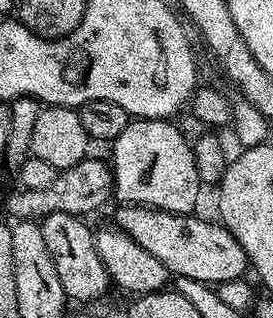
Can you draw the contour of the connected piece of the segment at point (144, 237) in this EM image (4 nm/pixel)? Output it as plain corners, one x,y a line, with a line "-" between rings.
123,204
120,209
114,220
117,227
129,234
133,242
145,246
149,254
161,258
172,277
184,276
202,284
218,286
221,282
242,280
248,275
247,254
241,248
241,242
237,242
222,223
214,219
202,220
199,214
166,212
160,208
148,208
145,204

